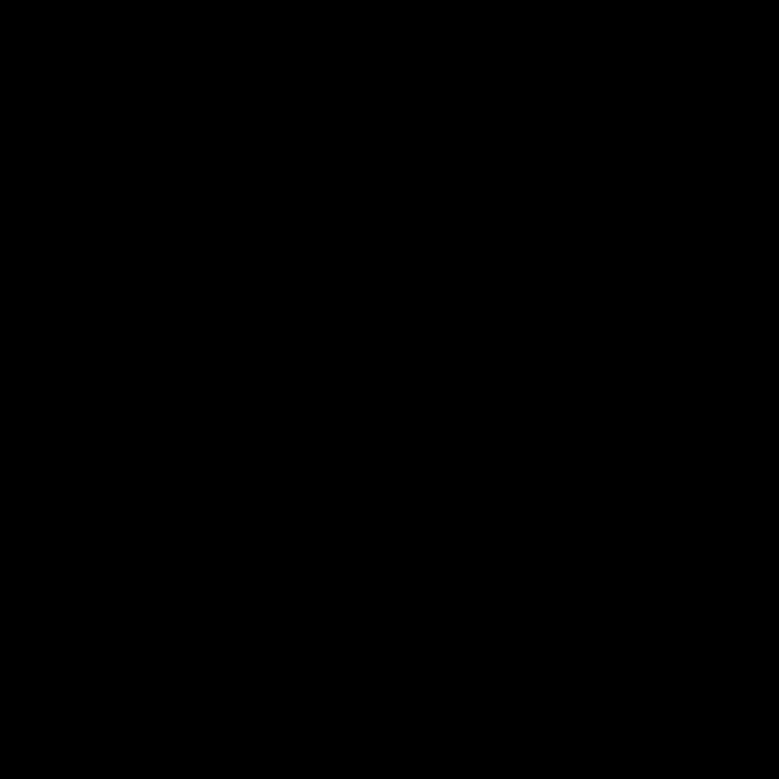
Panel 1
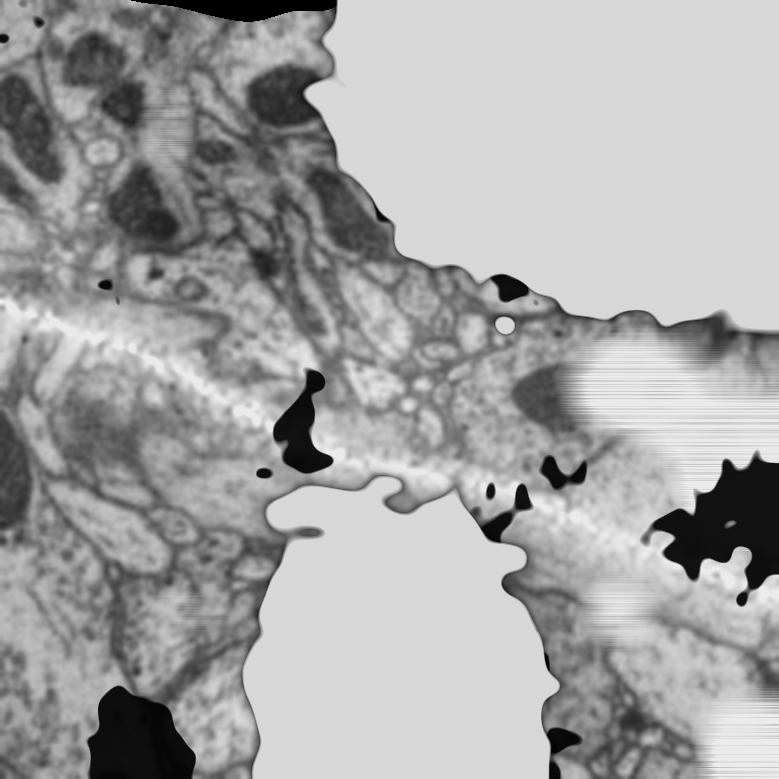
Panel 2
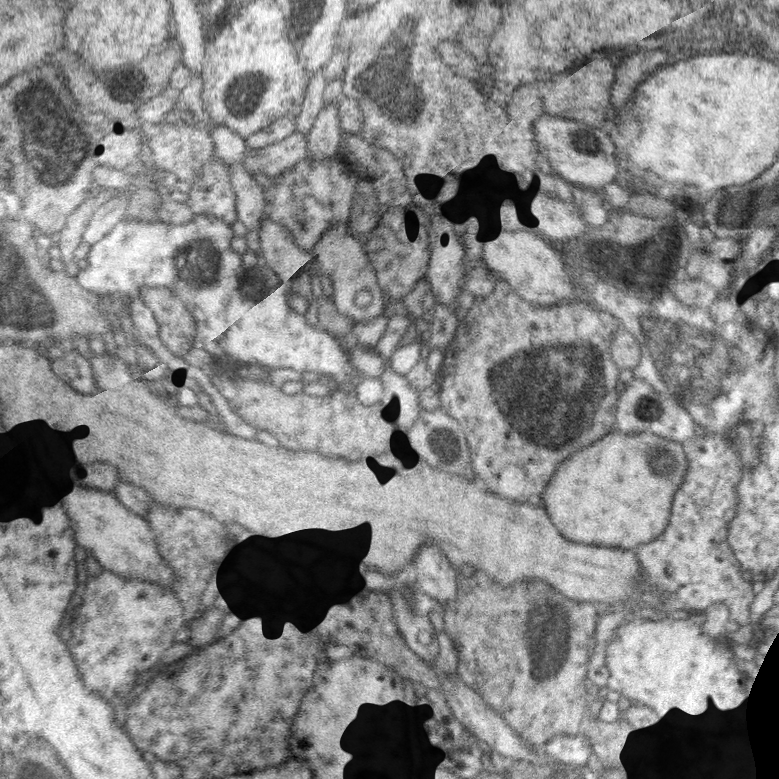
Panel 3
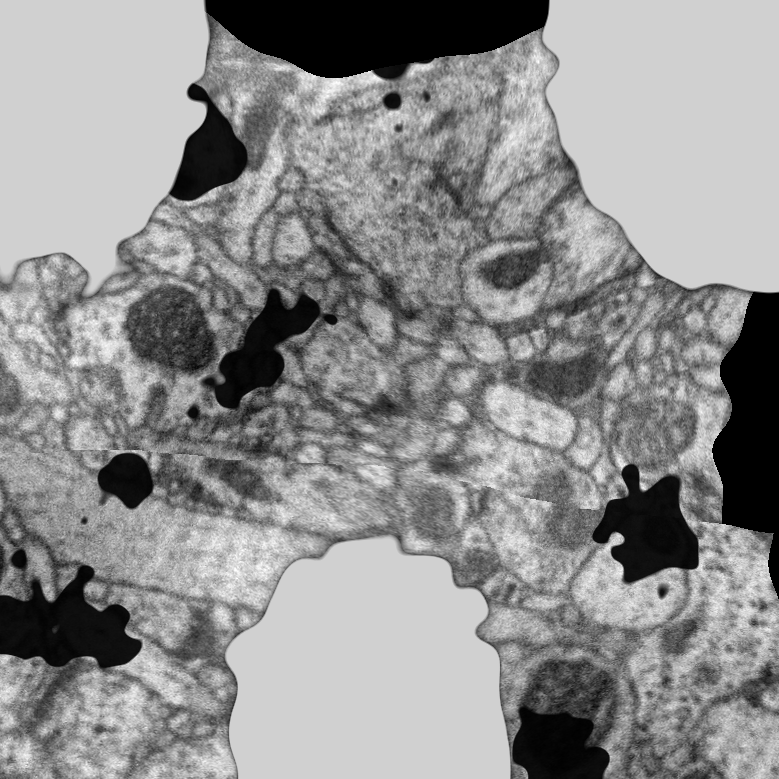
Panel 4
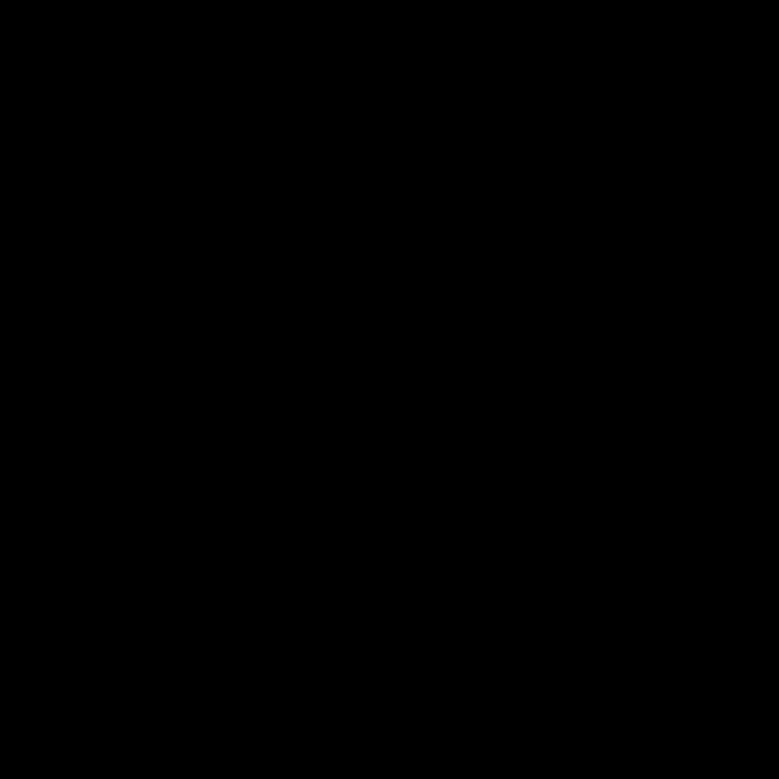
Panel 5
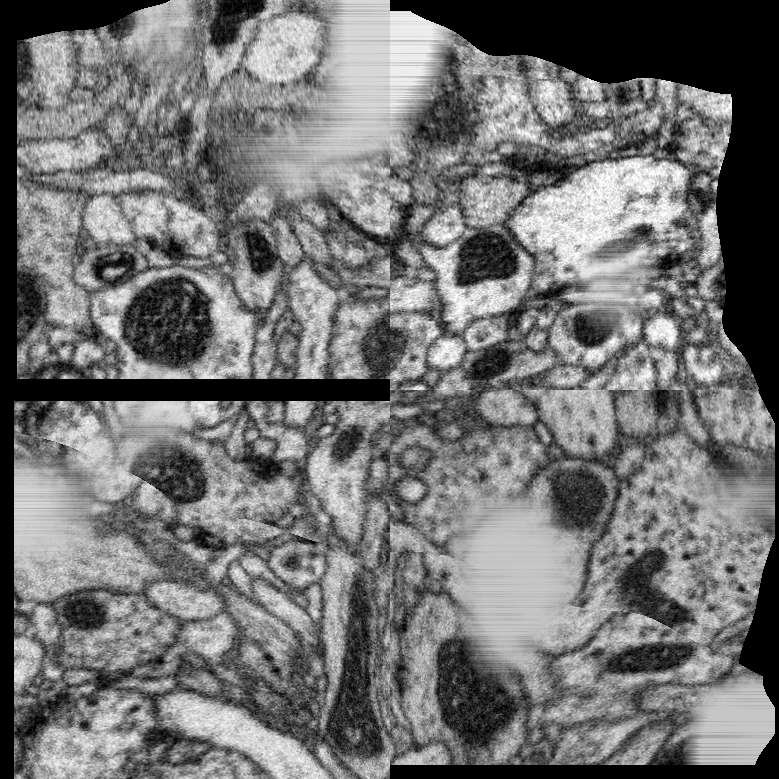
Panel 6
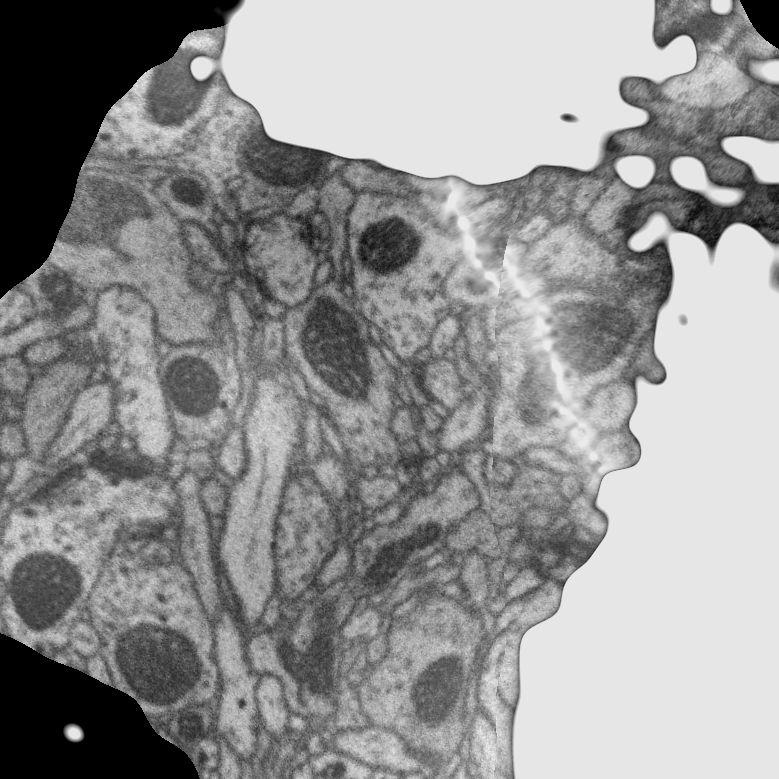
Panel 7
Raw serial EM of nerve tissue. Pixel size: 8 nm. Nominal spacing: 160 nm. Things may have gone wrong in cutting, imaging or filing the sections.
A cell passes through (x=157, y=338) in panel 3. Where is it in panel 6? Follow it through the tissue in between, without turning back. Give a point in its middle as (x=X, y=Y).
(x=180, y=336)

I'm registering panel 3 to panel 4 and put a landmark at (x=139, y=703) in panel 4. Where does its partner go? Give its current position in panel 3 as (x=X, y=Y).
(x=158, y=619)

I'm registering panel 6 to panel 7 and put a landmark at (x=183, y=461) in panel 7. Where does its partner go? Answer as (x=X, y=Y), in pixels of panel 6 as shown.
(x=128, y=668)

